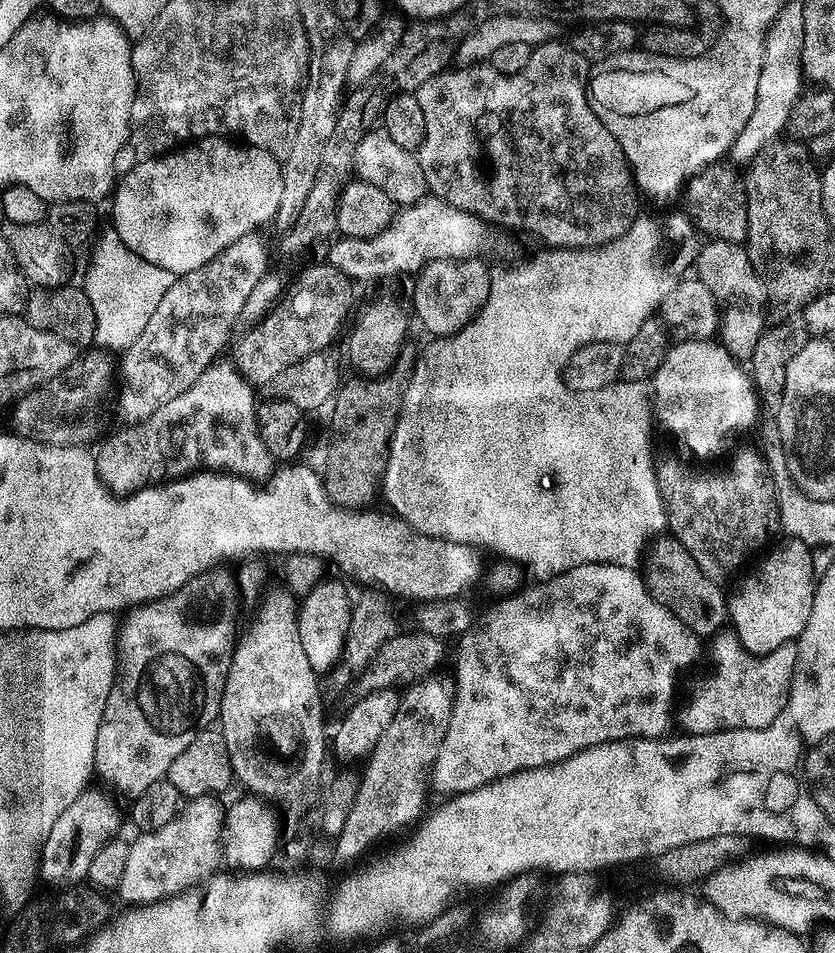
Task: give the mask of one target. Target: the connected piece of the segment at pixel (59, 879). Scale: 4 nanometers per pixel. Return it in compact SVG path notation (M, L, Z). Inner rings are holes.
M81 791L62 814L58 822L50 826L50 834L44 840L40 854L39 879L48 884L76 884L87 877L90 864L98 850L117 835L120 828L120 812L116 804L104 792Z

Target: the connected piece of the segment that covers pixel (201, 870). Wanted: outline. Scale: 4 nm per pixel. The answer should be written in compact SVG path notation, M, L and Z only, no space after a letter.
M215 795L189 799L181 807L179 814L170 822L166 822L166 826L162 826L157 832L140 832L137 840L129 843L126 866L118 885L118 893L120 892L121 898L125 900L125 905L153 904L158 900L164 900L167 896L182 894L185 889L199 885L219 869L216 867L222 864L222 837L226 808L216 800L219 799Z

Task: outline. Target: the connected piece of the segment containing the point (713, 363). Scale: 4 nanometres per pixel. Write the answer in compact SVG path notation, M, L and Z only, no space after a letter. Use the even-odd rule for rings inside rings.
M684 338L681 344L673 343L664 355L664 361L654 377L655 407L660 408L664 417L674 426L682 426L684 432L695 433L700 420L720 420L723 426L734 426L736 420L752 417L752 400L758 393L752 383L751 375L744 372L738 361L730 355L722 343L715 339Z

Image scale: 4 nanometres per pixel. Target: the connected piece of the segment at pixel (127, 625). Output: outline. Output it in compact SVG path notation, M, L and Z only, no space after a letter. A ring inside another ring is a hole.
M179 588L163 599L154 599L148 602L148 612L139 612L136 607L133 607L123 617L125 620L122 620L122 627L115 637L115 659L118 661L119 678L113 679L112 687L109 688L108 697L104 703L104 713L98 726L98 738L94 742L94 762L96 763L94 770L98 776L100 774L106 781L114 784L118 791L125 792L128 798L140 796L142 790L146 790L146 786L154 786L154 782L165 779L174 758L178 758L178 754L182 754L182 750L186 750L186 746L190 746L190 742L194 742L194 738L198 738L200 733L194 720L190 722L184 720L180 724L180 720L174 716L172 720L168 718L166 722L168 738L158 736L144 722L142 714L132 714L132 708L116 708L116 706L126 706L134 688L136 668L142 668L144 662L152 658L152 650L156 654L156 652L174 648L180 652L188 652L188 656L196 656L196 658L202 656L202 678L208 678L208 682L206 682L206 692L200 692L200 694L212 694L213 713L204 712L206 726L202 726L202 732L209 731L213 727L210 718L218 718L220 714L222 690L224 679L228 676L228 668L224 662L212 662L212 658L216 660L220 652L233 650L230 646L220 646L220 642L224 642L224 632L228 632L228 626L226 630L222 628L222 634L218 634L218 638L214 638L216 628L210 628L206 620L192 618L192 624L195 624L196 628L176 628L176 620L172 620L172 628L168 628L168 620L164 620L168 612L172 612L172 616L178 616L178 618L192 618L192 592L184 592Z

